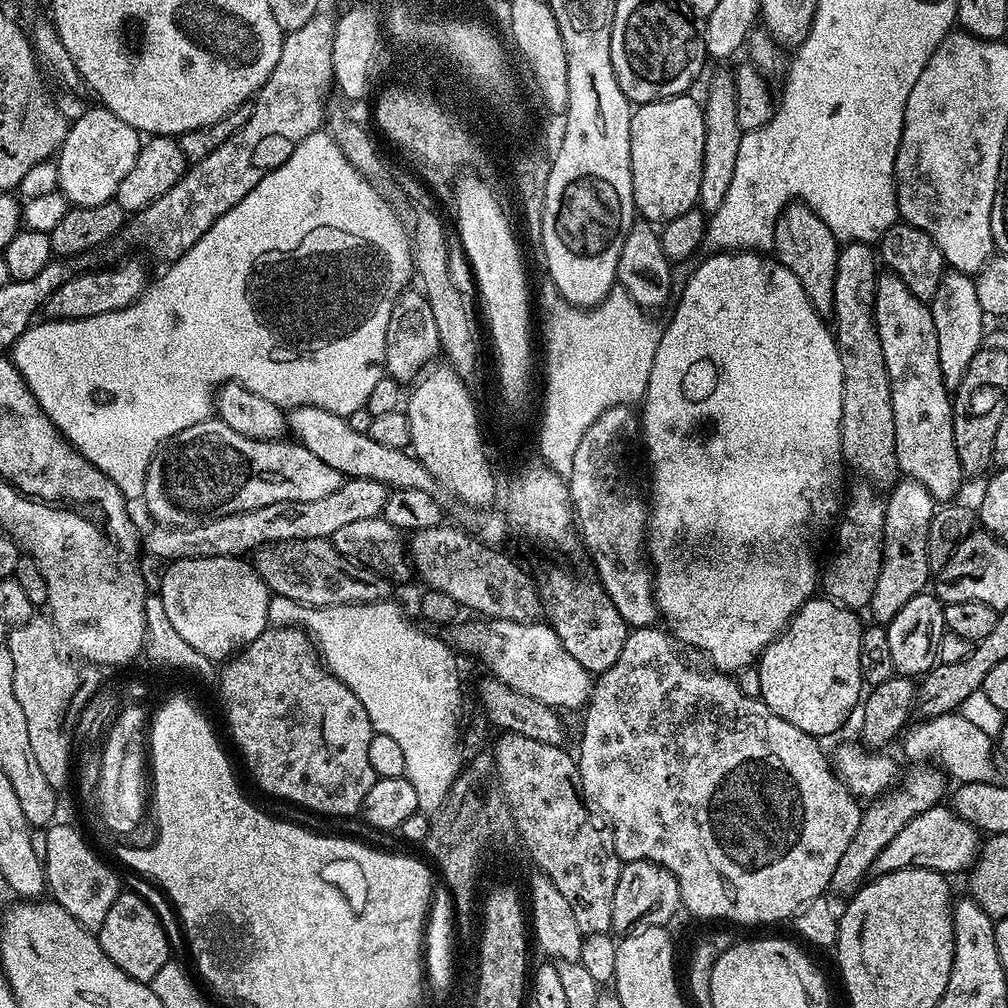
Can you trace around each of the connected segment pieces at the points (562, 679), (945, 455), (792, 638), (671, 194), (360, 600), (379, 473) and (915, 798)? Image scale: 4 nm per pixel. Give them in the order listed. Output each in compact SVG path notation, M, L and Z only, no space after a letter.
M472 619L476 620L470 621L469 624L455 625L455 647L461 653L464 651L477 656L492 671L489 673L495 679L522 694L530 694L530 698L538 698L538 702L546 702L557 710L583 709L587 705L592 695L593 677L575 658L570 658L558 634L547 623Z
M880 274L876 278L876 329L882 342L882 354L886 358L886 370L890 378L890 394L894 410L894 434L896 435L896 461L905 477L922 482L928 493L937 502L948 502L960 488L962 473L960 459L954 446L952 429L952 401L950 390L944 384L938 362L938 338L934 330L932 309L925 301L919 300L899 276Z
M805 600L792 613L783 632L760 653L758 696L778 718L790 722L790 726L798 726L806 734L823 738L838 731L852 707L861 703L865 687L858 666L862 623L856 616L859 615L853 609L834 600Z
M685 94L639 105L630 122L630 166L637 213L663 226L693 211L700 199L703 153L704 109L699 99Z
M331 539L282 540L277 544L261 544L255 549L256 573L268 585L269 593L290 598L295 604L325 608L328 604L369 604L389 595L387 575L344 556Z
M303 404L287 413L286 424L290 432L292 428L291 435L299 443L304 444L306 450L310 450L310 454L322 458L326 466L334 466L334 470L338 470L341 477L376 480L393 489L433 491L434 481L430 470L426 470L424 463L416 459L411 451L394 446L382 446L382 442L374 442L374 438L370 438L368 434L358 434L358 430L351 429L345 417L330 410Z
M928 762L917 763L905 774L904 781L902 780L903 776L899 783L889 788L883 796L875 797L869 803L872 805L861 811L858 830L854 834L854 838L850 838L850 846L846 846L846 854L842 854L838 866L834 866L830 885L833 893L835 891L851 893L869 875L872 863L876 861L878 854L886 846L886 842L890 842L890 838L894 838L894 834L898 834L898 830L902 830L902 826L906 826L906 822L910 822L918 814L930 810L943 801L940 799L944 796L946 776L939 767Z

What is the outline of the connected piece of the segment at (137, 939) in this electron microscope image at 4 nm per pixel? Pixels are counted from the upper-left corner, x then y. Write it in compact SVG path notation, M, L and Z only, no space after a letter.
M121 891L114 898L106 918L98 930L98 939L102 950L130 978L150 982L170 958L168 952L168 932L160 921L160 916L136 892Z

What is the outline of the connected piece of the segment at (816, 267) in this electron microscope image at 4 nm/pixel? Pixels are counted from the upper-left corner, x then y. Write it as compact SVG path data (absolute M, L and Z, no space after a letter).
M799 202L787 204L776 219L772 248L775 259L786 266L790 274L798 278L798 282L802 282L802 290L806 290L806 298L812 300L816 313L825 318L831 317L838 241L830 226L826 226L826 222L822 222L822 218L818 218L810 206Z

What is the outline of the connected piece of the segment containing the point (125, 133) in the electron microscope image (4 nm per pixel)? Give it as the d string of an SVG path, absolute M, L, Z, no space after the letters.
M88 108L68 125L66 138L60 144L56 169L60 175L59 191L68 198L69 205L94 207L111 201L118 186L134 166L142 147L141 133L134 126L122 122L108 108Z

